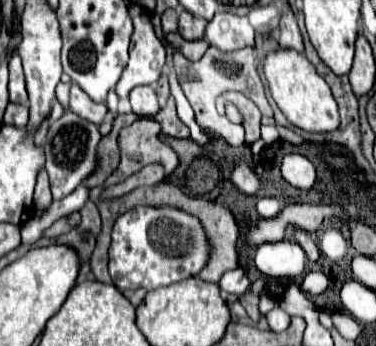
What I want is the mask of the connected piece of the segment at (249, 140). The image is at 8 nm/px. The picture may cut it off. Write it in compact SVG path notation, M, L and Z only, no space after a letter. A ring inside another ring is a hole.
M226 93L220 99L236 101L238 111L246 119L246 145L252 145L254 141L258 141L260 139L260 111L256 109L256 105L252 105L252 101L248 101L248 97L244 97L242 93Z

